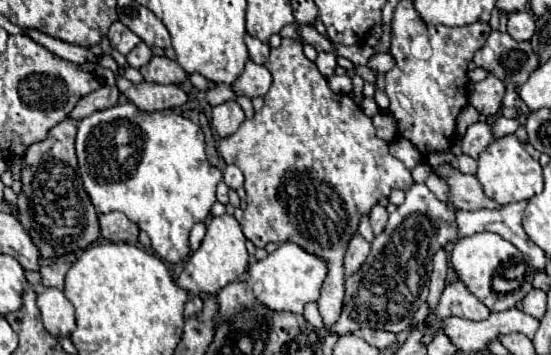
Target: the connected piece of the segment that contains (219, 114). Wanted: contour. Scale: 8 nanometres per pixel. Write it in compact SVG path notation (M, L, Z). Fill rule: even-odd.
M229 100L229 102L223 102L213 108L211 126L217 130L217 134L221 138L225 138L225 136L231 136L241 126L243 120L245 120L245 114L243 114L241 106L237 102Z

